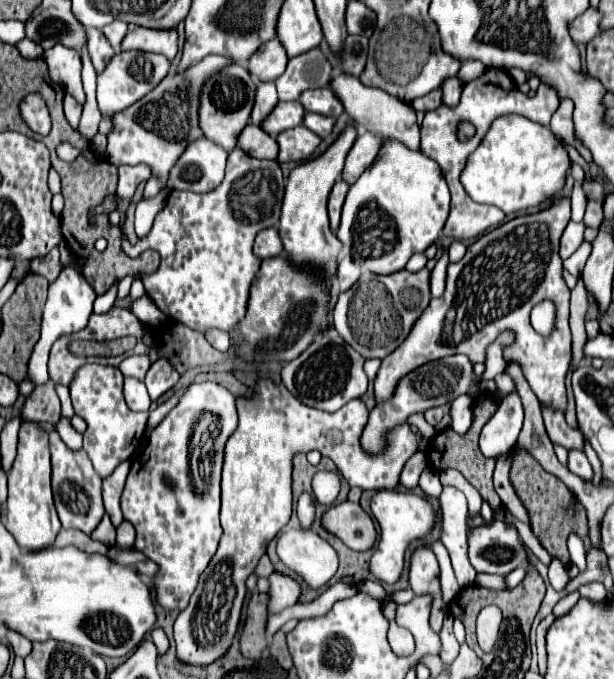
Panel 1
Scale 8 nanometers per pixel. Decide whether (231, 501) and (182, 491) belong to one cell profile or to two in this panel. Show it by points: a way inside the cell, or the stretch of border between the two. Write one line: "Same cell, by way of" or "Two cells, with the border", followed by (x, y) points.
Two cells, with the border (201, 576), (210, 564), (212, 557), (216, 554), (223, 535), (219, 512), (221, 509), (221, 472), (224, 449), (228, 437), (238, 428), (239, 422)

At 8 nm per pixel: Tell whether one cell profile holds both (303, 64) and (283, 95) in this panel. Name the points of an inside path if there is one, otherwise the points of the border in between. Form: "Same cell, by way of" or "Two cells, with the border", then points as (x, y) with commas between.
Same cell, by way of (299, 83)

